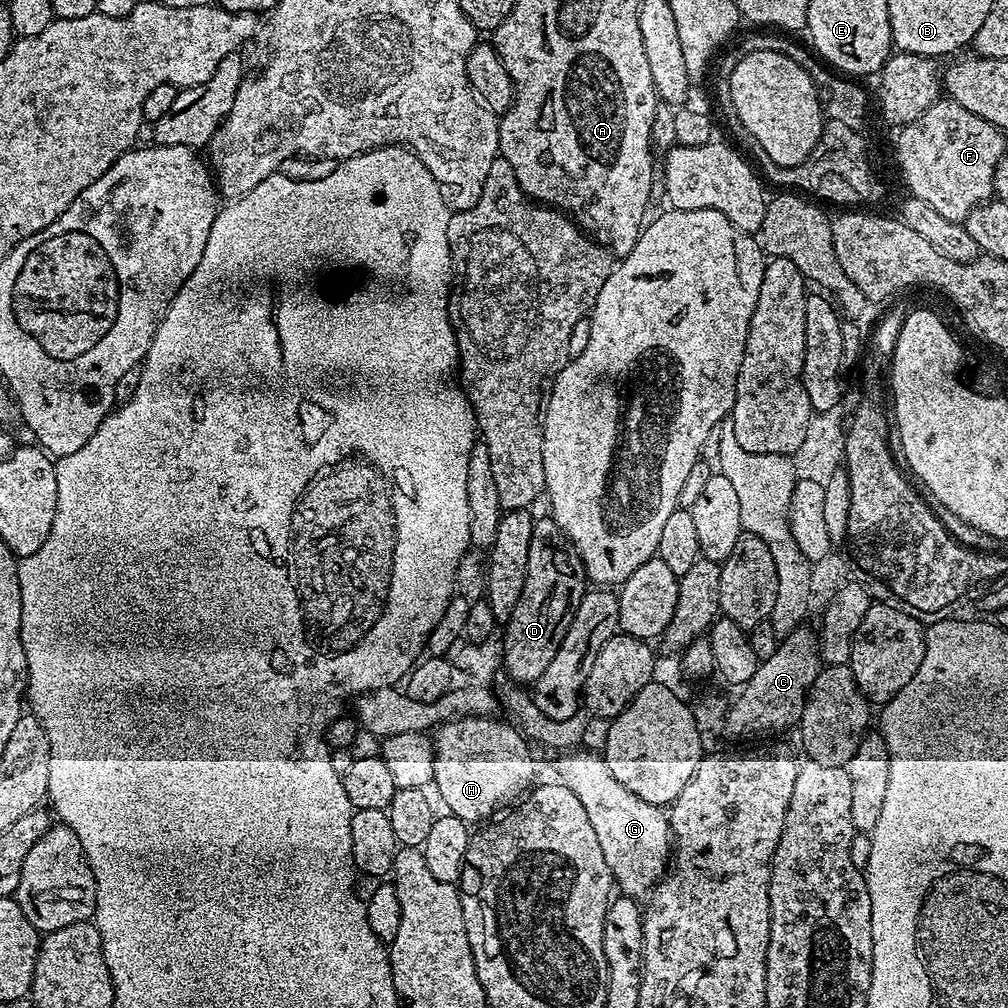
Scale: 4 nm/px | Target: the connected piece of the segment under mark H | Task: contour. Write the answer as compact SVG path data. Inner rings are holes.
M462 716L459 720L441 723L435 729L434 789L448 807L445 809L462 821L484 822L495 817L505 806L523 797L537 779L536 762L525 737L510 724L509 727L498 721L483 716Z

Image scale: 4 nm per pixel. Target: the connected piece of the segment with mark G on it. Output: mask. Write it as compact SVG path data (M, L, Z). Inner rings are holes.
M583 750L561 751L553 762L552 768L556 771L555 783L566 786L578 797L578 802L590 817L590 826L594 826L594 834L598 837L598 846L602 846L602 854L606 857L606 866L610 866L615 887L625 896L635 898L647 897L648 893L656 887L661 876L666 871L670 860L670 829L668 827L668 812L659 804L642 802L638 794L630 794L614 774L610 774L610 766L604 761L603 755Z

